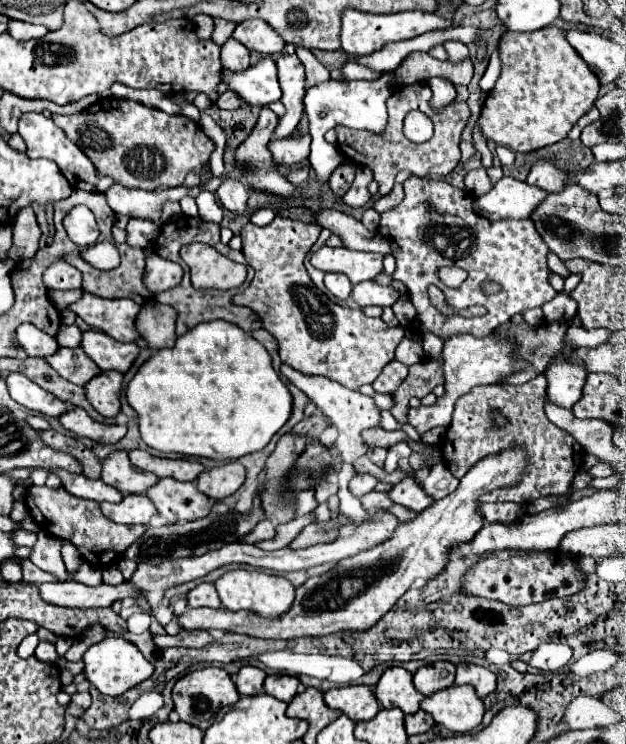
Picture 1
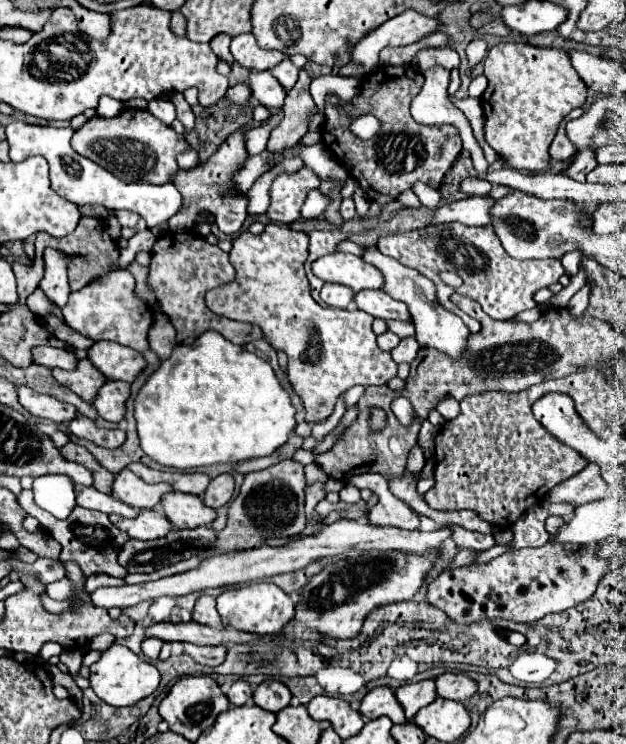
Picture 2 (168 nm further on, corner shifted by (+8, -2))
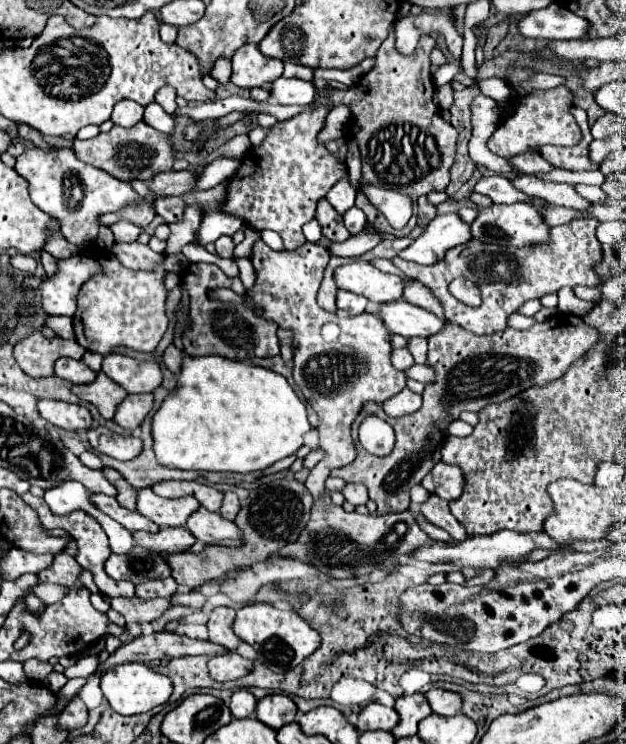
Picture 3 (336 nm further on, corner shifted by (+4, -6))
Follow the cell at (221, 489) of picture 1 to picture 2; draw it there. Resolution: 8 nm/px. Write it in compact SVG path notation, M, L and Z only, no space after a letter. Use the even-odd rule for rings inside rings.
M221 473L217 475L215 479L209 481L207 489L203 491L201 499L207 507L211 509L217 509L221 505L227 505L233 497L233 487L235 487L235 481L233 481L233 475L229 473Z

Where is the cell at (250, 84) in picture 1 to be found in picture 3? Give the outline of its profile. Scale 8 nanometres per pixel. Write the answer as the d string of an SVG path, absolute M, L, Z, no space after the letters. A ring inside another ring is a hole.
M281 77L271 85L271 101L279 105L311 105L315 99L315 87L311 81Z

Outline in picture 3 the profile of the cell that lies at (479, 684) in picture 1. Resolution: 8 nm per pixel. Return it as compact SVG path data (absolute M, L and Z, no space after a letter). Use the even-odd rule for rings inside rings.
M431 689L425 693L431 711L441 715L441 717L453 717L461 711L461 697L453 691L443 691L443 689Z

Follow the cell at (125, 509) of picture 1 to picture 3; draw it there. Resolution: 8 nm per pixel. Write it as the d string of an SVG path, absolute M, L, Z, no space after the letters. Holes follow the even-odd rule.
M185 527L161 529L159 533L135 531L133 539L135 539L135 545L147 551L159 551L159 553L185 553L197 541Z

